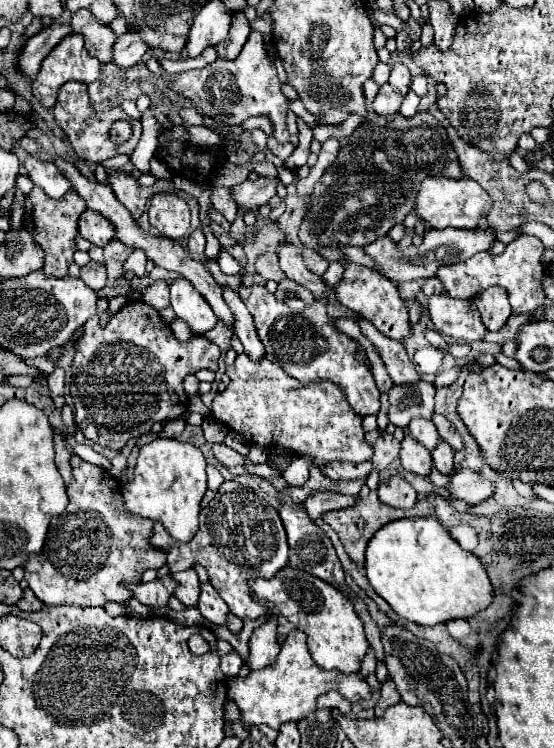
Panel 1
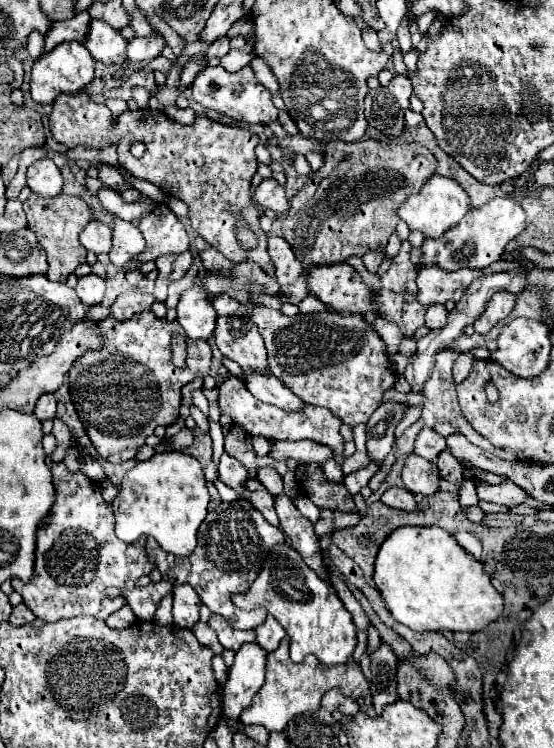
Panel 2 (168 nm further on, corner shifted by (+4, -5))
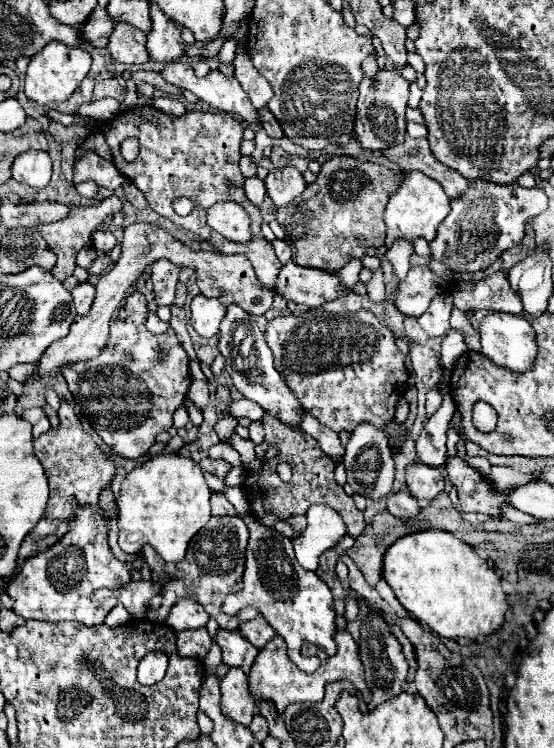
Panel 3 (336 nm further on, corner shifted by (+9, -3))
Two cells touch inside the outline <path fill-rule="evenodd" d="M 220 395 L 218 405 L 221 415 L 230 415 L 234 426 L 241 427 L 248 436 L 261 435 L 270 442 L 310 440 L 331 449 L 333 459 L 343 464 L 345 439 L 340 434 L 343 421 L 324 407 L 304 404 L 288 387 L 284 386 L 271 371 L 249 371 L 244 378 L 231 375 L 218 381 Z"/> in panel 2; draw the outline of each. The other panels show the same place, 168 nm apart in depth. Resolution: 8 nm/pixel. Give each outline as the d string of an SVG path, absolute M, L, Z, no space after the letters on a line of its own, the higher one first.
M269 370L265 373L249 371L248 374L245 374L244 380L248 391L252 392L254 397L262 402L271 403L271 405L286 411L299 411L305 405Z
M231 374L220 379L218 386L220 395L218 395L217 401L221 415L230 415L234 426L241 427L248 436L256 437L261 435L269 439L270 442L310 440L331 449L336 463L342 465L344 459L346 459L346 455L344 455L346 440L340 434L340 427L342 427L343 421L332 414L329 409L305 404L299 411L286 411L271 405L271 403L256 399L254 394L248 391L244 378Z

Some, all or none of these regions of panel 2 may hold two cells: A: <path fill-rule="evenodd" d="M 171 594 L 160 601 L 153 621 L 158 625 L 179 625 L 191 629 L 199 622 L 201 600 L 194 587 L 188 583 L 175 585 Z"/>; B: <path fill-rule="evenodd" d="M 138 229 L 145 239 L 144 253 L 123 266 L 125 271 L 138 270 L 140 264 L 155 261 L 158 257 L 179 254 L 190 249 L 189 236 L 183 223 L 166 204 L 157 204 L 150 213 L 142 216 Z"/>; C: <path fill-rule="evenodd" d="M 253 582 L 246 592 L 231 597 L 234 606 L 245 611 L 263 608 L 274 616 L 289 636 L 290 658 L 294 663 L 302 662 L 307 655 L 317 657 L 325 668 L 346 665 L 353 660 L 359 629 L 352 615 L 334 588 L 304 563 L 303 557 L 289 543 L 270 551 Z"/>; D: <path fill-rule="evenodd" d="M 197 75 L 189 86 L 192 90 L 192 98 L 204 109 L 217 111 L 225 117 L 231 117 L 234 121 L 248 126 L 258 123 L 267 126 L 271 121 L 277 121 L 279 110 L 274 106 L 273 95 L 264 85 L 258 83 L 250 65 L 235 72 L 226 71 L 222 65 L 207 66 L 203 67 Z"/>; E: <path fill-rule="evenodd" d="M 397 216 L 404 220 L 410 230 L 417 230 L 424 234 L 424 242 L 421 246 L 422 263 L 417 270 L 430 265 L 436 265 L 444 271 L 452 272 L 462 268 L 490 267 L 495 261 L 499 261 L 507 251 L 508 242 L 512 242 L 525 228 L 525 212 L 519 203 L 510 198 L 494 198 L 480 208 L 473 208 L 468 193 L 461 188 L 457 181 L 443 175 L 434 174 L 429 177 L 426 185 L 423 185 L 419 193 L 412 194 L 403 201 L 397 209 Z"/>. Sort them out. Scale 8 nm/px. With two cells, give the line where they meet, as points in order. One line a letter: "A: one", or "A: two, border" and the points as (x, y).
A: two, border (171, 593), (172, 608), (173, 623)
B: one
C: one
D: one
E: two, border (472, 207), (453, 227), (440, 236), (435, 238), (426, 236), (424, 238)

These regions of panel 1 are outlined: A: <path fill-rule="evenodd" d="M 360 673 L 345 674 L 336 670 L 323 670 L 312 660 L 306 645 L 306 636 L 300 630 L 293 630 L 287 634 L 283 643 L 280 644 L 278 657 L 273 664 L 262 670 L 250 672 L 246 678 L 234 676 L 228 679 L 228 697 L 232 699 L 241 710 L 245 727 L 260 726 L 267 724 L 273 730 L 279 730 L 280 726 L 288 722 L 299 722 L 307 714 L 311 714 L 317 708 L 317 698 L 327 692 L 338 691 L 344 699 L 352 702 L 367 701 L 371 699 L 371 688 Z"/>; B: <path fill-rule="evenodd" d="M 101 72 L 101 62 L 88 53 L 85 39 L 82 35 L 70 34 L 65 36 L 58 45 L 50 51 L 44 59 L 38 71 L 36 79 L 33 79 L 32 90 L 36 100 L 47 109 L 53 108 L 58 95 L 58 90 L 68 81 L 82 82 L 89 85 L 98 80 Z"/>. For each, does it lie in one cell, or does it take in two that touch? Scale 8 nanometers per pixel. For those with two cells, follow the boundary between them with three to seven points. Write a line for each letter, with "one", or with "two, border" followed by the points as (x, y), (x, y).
A: one
B: one

